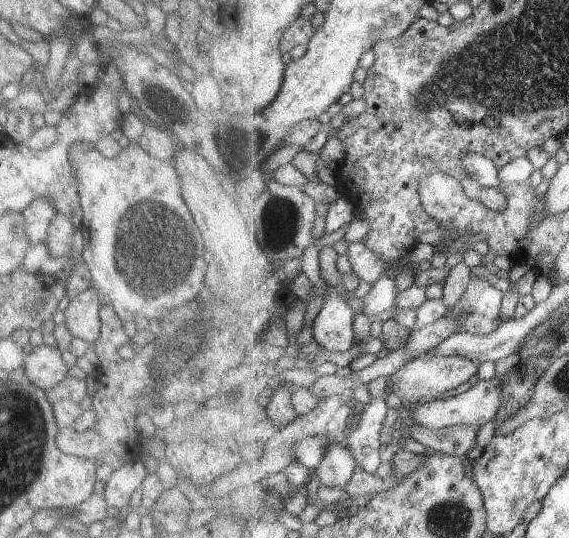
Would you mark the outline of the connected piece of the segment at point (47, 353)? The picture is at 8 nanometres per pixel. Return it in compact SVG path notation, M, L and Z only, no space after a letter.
M41 344L32 348L22 359L24 378L35 387L44 390L59 383L66 375L67 368L55 346Z

